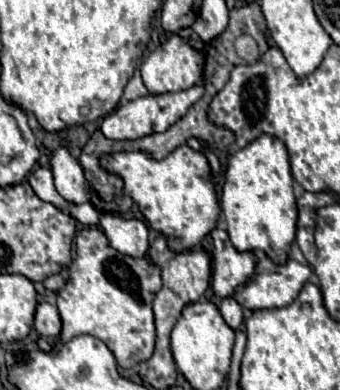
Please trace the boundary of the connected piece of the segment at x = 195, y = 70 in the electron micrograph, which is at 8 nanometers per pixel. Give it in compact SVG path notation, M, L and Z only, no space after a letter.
M172 36L160 44L140 66L148 94L180 92L200 80L202 56L192 50L184 37Z

